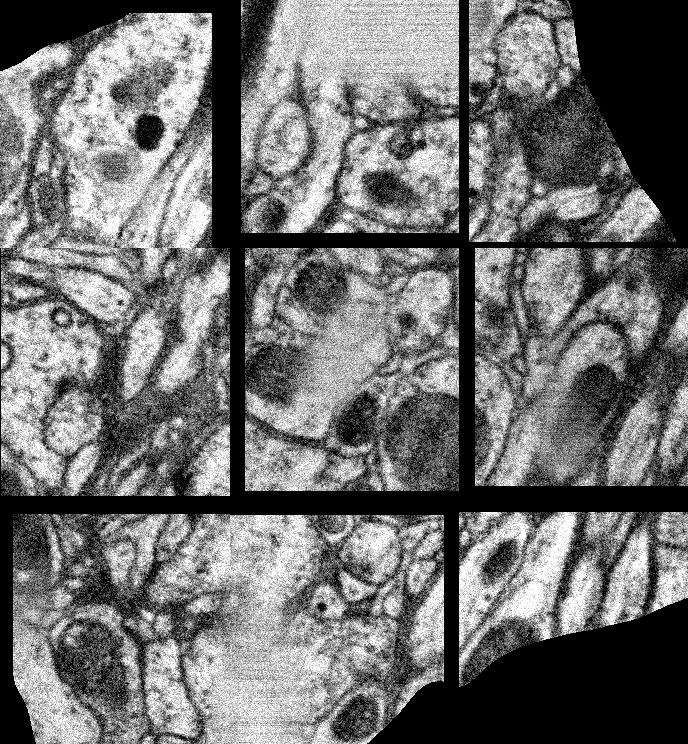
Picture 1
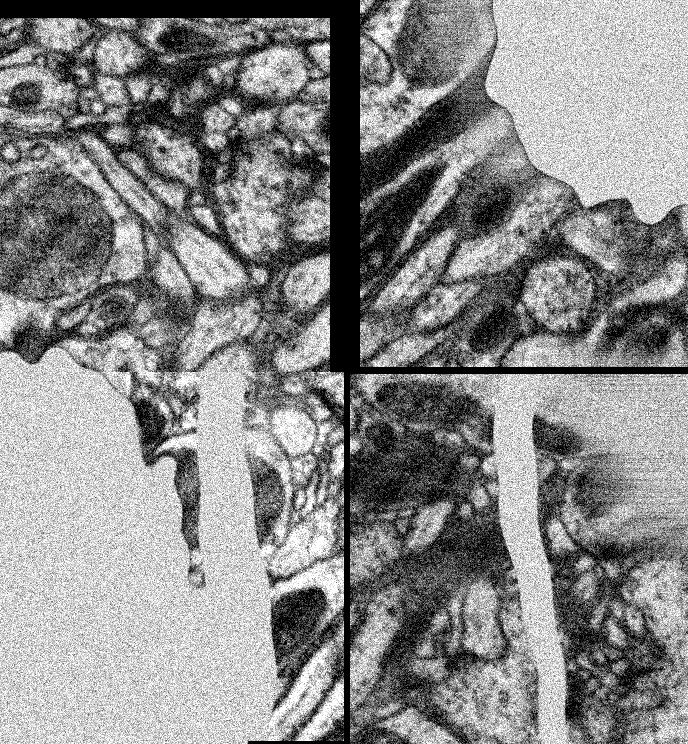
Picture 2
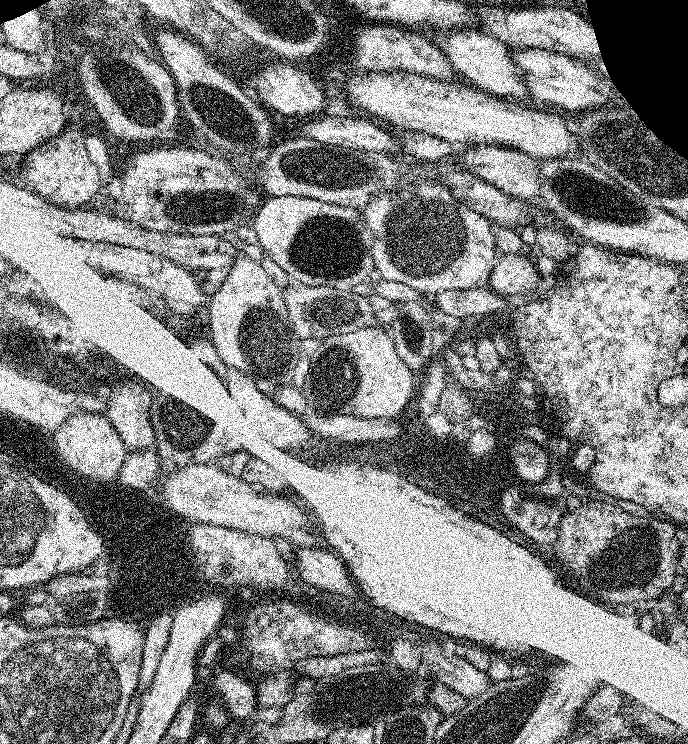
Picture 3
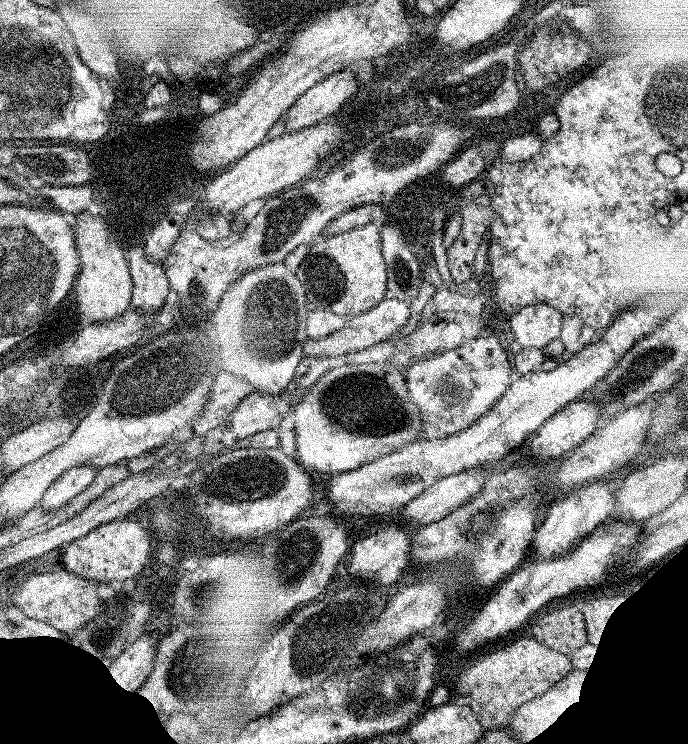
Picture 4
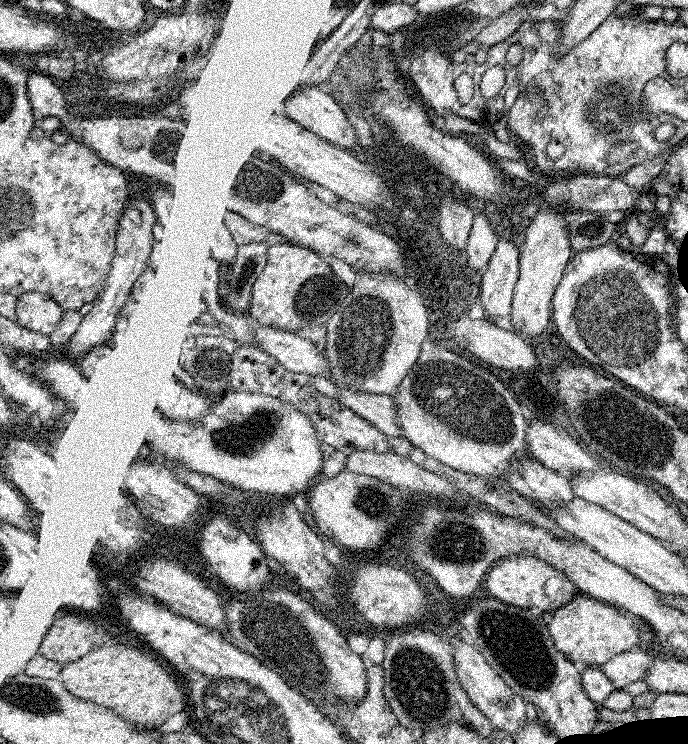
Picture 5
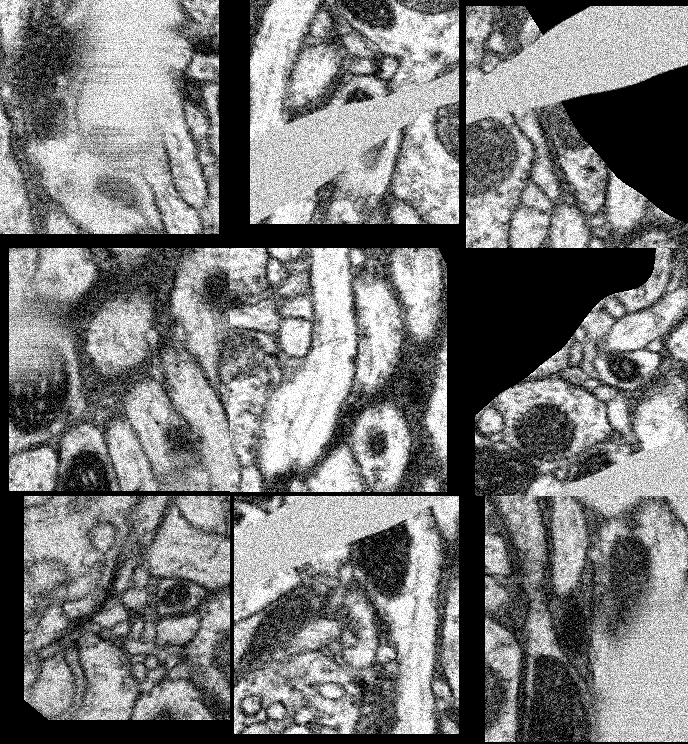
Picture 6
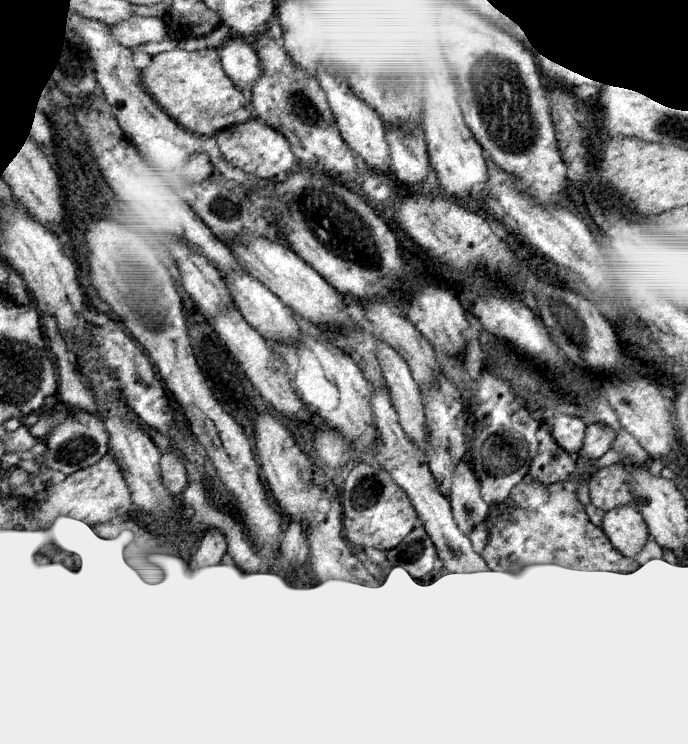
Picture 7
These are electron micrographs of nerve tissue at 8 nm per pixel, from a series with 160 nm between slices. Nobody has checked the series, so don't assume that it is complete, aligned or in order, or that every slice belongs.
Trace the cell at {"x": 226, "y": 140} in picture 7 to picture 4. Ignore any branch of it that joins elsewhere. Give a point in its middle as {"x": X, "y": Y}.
{"x": 113, "y": 553}

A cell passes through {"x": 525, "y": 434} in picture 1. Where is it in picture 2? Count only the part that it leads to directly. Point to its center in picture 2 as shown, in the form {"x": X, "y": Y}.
{"x": 315, "y": 537}

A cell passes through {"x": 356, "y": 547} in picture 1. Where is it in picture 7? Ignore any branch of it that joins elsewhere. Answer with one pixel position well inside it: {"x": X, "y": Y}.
{"x": 626, "y": 532}

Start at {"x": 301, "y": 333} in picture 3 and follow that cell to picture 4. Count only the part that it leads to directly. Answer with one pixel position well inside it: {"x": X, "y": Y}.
{"x": 371, "y": 327}

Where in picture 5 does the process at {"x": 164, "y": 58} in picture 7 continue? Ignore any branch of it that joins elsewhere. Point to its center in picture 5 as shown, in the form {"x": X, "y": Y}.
{"x": 588, "y": 631}

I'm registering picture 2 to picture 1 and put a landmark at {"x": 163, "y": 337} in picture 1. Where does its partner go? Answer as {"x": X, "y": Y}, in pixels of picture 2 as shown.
{"x": 297, "y": 329}

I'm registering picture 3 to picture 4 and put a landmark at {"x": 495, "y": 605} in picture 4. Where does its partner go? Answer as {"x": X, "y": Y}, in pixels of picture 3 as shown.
{"x": 423, "y": 27}

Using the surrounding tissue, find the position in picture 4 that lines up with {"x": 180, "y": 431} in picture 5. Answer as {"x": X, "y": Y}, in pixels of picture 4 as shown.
{"x": 463, "y": 404}

